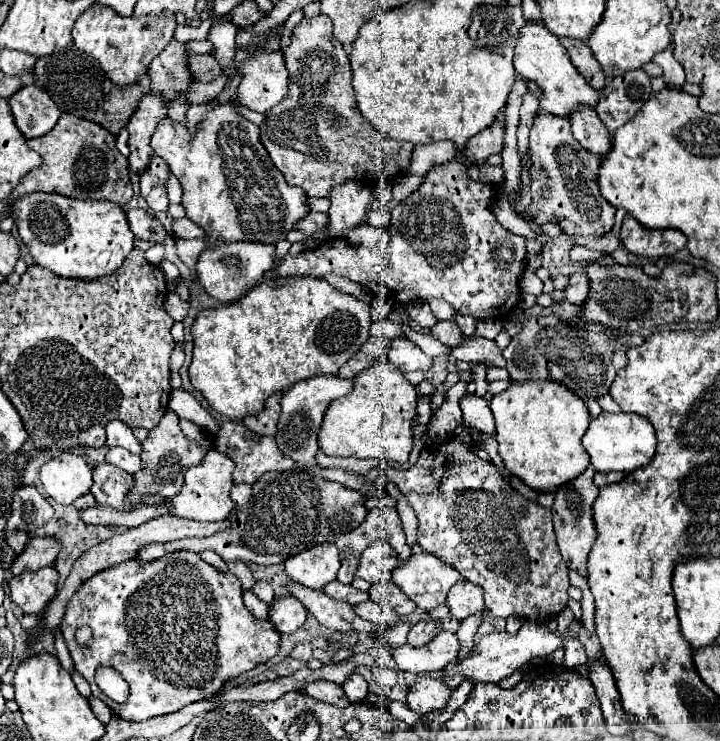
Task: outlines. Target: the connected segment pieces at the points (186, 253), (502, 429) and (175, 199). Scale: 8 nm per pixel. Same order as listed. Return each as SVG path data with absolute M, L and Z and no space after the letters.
M181 239L181 241L177 241L177 255L191 269L191 273L195 273L195 263L197 263L197 257L201 255L203 249L205 249L203 239Z
M511 383L507 391L491 399L491 411L495 415L499 457L507 471L533 491L555 491L587 469L589 455L583 451L581 437L589 427L589 411L585 403L561 383Z
M169 175L167 179L167 193L169 193L171 203L181 203L181 183L175 175Z

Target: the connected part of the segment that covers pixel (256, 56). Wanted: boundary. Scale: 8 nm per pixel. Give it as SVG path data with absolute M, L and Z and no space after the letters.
M255 51L249 59L245 59L239 67L241 83L237 87L237 101L257 113L267 113L273 105L277 105L287 95L289 71L285 67L281 51Z

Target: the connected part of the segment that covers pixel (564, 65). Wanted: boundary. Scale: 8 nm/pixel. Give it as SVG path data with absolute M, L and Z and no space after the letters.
M527 23L521 29L513 65L521 77L525 77L527 81L533 81L533 83L537 83L537 87L541 87L541 91L543 91L543 97L539 99L541 111L549 111L553 115L569 119L571 113L579 111L583 105L597 107L599 93L579 75L579 71L569 61L565 47L559 43L559 39L555 35L551 35L547 31L547 27L543 27L543 23Z

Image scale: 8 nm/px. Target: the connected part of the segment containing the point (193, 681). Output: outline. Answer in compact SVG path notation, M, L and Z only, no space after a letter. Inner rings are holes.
M175 551L153 563L133 559L93 575L69 601L65 619L61 623L61 633L75 661L75 669L89 681L93 695L99 697L117 717L127 721L143 721L157 715L167 715L189 703L209 699L221 691L225 683L257 667L259 663L265 663L279 651L279 633L275 631L273 623L267 619L255 619L247 611L241 597L239 579L233 573L221 575L193 551ZM81 625L89 625L93 631L85 645L75 641L75 631ZM99 665L113 667L129 683L131 695L125 703L119 705L101 693L93 679Z

